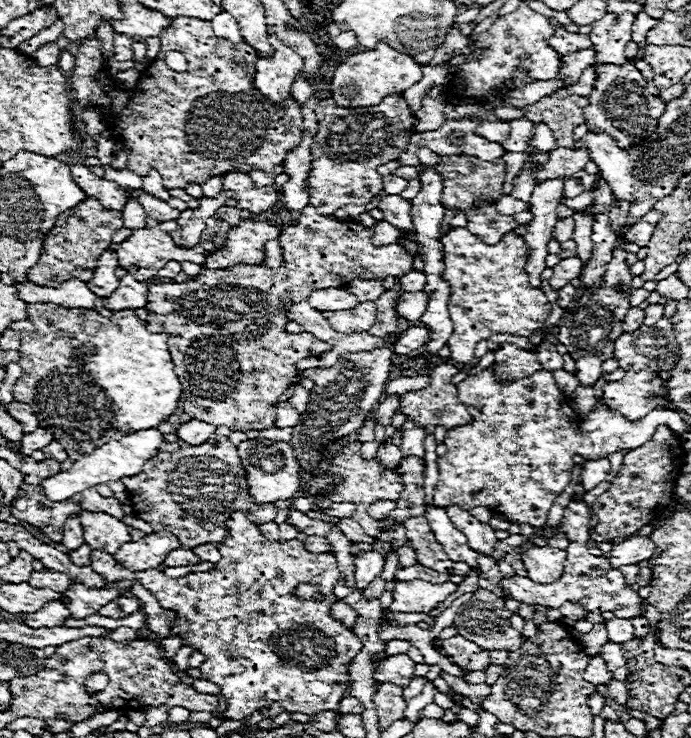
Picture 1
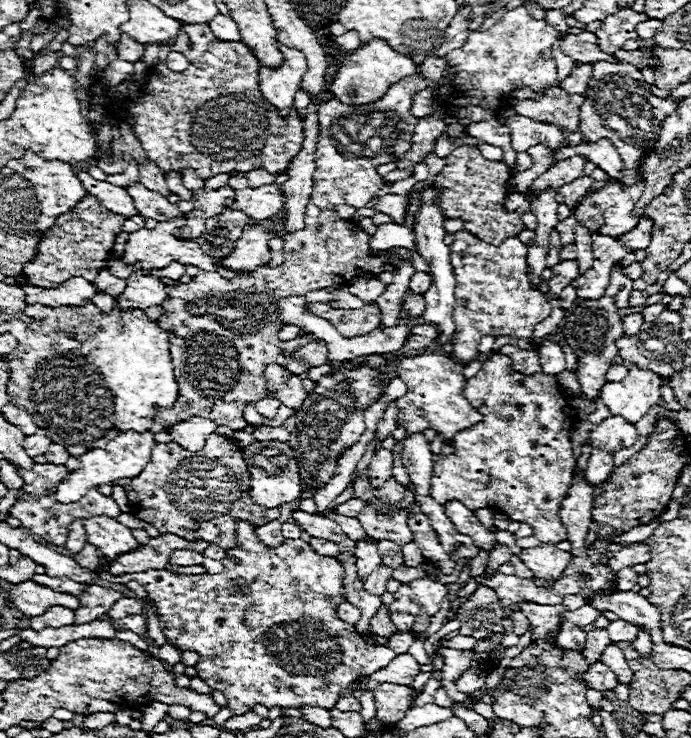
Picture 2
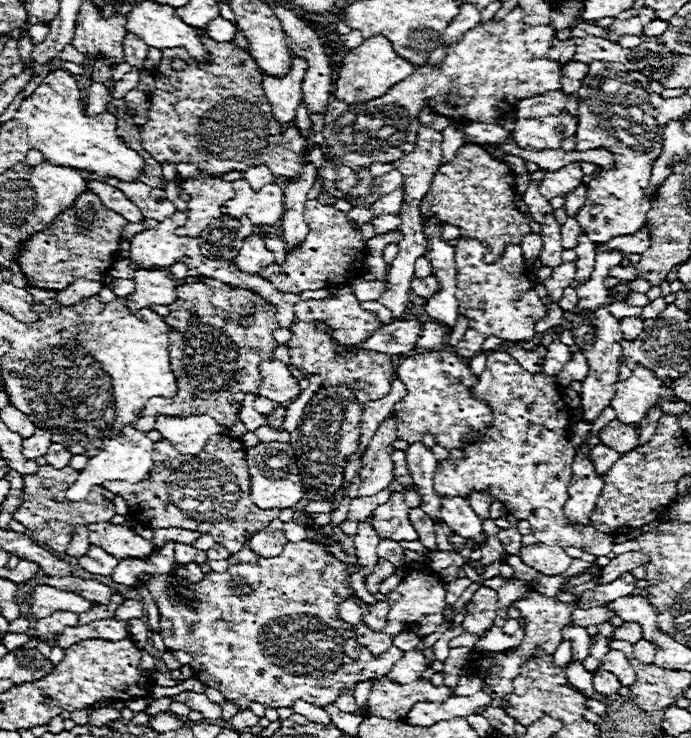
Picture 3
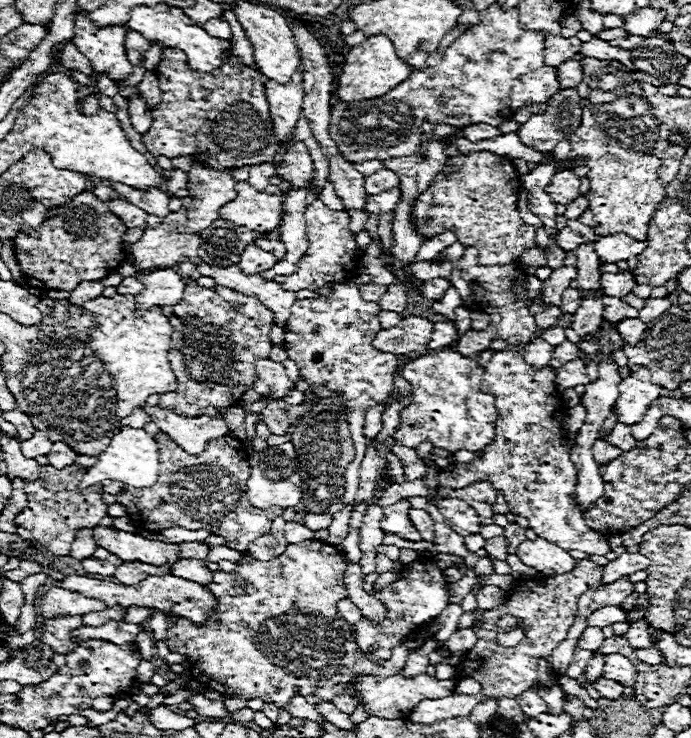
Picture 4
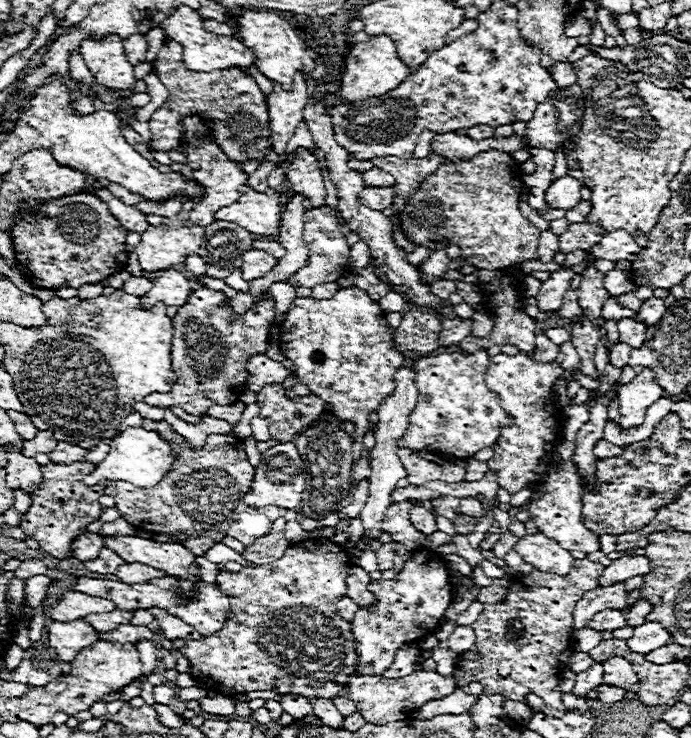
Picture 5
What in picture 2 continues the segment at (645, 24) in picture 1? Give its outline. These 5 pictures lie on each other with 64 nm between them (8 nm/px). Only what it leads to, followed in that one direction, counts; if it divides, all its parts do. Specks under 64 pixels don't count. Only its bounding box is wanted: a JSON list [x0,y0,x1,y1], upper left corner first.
[636,18,662,40]

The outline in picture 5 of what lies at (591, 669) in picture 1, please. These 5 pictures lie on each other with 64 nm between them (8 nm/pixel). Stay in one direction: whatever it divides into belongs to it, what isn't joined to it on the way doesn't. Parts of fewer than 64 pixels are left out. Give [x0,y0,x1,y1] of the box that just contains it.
[596,684,626,704]

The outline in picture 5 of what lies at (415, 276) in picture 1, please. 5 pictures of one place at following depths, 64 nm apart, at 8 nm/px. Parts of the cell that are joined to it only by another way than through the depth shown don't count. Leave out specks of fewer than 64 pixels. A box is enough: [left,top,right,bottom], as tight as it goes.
[430,280,458,300]

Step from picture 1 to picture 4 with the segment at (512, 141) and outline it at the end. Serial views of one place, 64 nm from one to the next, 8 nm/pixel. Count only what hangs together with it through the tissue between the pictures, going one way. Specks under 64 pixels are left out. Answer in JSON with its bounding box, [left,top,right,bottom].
[518,88,580,152]

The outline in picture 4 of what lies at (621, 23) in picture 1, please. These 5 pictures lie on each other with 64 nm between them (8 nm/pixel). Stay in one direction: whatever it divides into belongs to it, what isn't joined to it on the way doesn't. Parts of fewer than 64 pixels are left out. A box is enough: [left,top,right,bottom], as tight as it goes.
[624,8,664,38]

